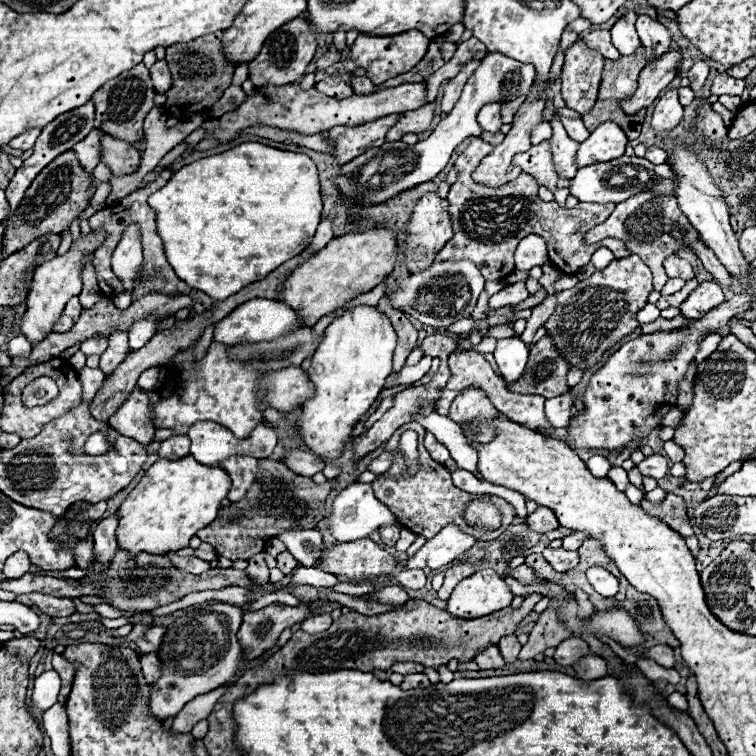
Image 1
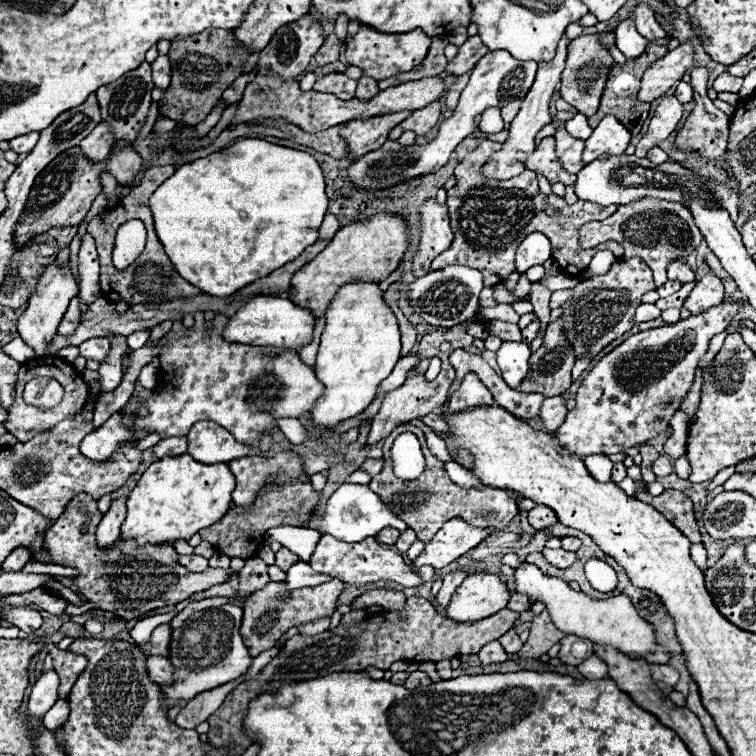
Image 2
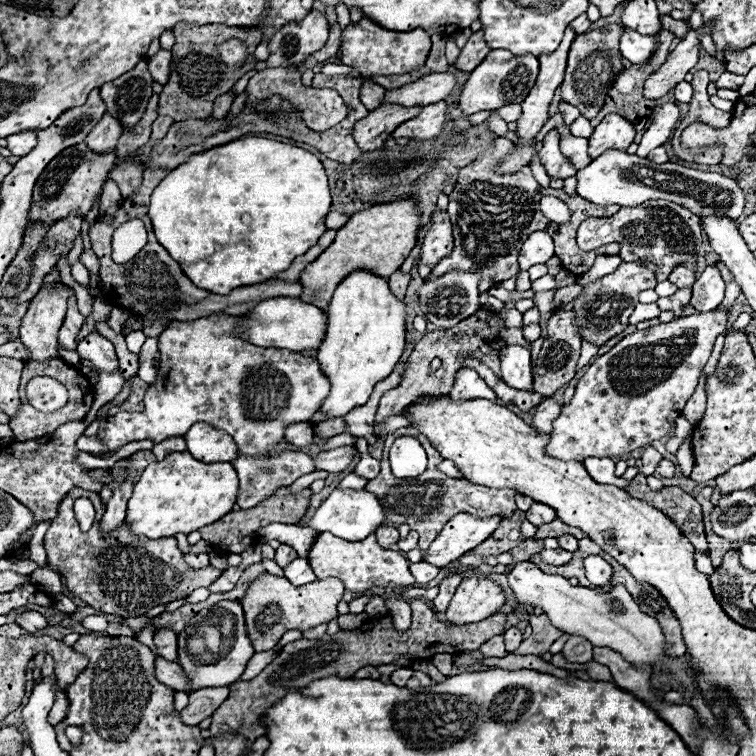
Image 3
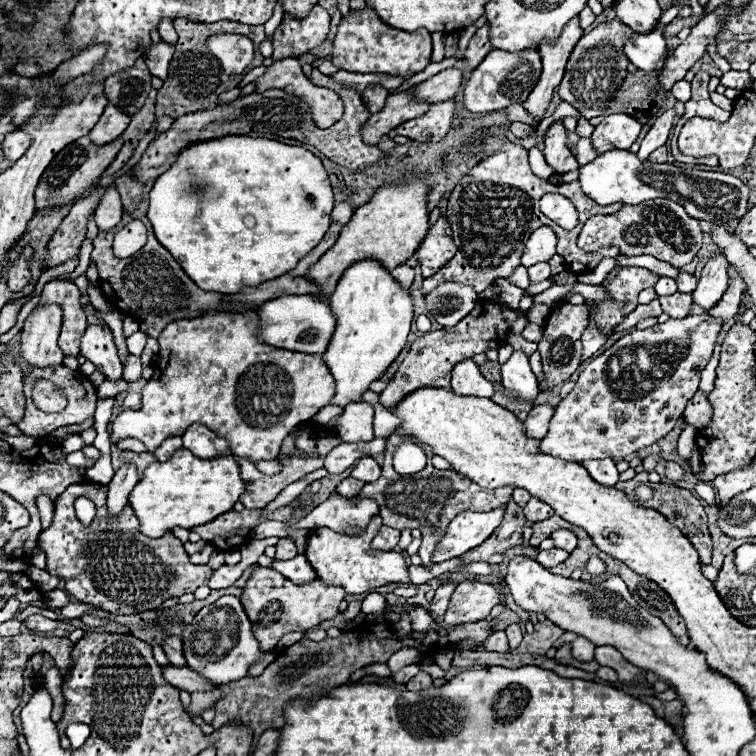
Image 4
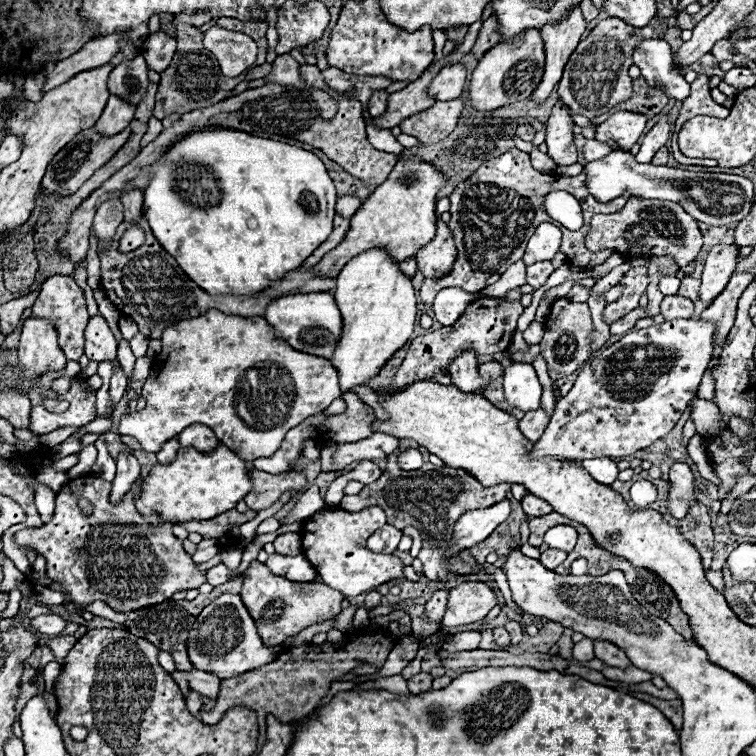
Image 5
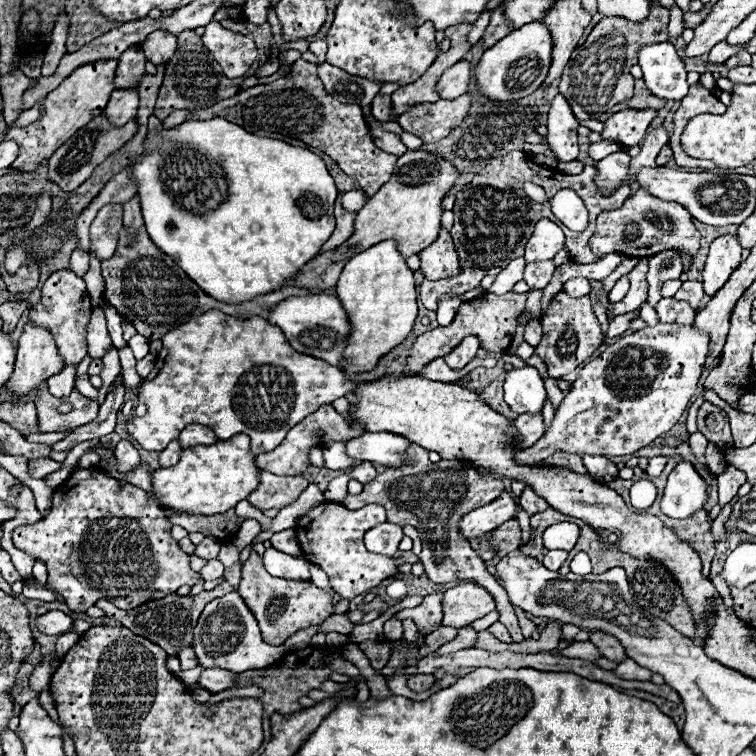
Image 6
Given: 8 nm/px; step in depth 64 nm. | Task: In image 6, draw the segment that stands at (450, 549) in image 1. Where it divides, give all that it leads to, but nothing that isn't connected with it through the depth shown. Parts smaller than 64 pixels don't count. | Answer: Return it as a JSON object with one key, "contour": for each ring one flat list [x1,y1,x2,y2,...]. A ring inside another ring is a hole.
{"contour":[[502,492,496,500,486,506,480,506,460,520,460,530,464,538,474,538,498,528,502,522,514,518,516,502,508,492]]}

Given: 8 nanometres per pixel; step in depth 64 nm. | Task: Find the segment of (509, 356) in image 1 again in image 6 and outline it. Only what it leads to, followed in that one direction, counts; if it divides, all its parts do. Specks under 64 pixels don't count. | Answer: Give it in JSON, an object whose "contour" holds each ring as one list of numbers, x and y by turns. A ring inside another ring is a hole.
{"contour":[[532,366,514,368,504,380,504,400,518,414,540,414,546,402,546,390,538,370]]}

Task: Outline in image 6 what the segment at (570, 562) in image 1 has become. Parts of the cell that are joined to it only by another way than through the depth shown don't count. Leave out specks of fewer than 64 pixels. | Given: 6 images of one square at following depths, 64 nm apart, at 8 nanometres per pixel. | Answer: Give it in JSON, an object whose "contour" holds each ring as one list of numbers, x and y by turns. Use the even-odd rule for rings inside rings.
{"contour":[[550,550,550,552,544,556,542,564,544,564,548,570,558,570,558,568,564,564,566,556,568,556,568,552,564,552,564,550]]}

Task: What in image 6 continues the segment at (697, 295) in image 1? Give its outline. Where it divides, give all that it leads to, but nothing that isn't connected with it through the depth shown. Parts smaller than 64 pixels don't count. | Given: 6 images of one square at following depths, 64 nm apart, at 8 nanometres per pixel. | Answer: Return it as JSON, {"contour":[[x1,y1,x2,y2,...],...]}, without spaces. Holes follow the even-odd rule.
{"contour":[[724,234,718,236,712,244,710,244,710,254,704,266,704,292,708,296,714,296,724,284,726,278,730,278,730,274,738,268,740,264,740,254,742,254,742,246,738,242,736,234]]}

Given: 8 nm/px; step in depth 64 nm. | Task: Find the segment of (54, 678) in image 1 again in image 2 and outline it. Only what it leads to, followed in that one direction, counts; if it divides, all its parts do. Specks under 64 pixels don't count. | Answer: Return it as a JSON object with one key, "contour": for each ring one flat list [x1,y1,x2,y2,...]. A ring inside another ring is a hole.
{"contour":[[46,672,42,674,36,684,32,686,30,698,28,698,28,708,26,708,26,716,30,718,38,718,42,720,44,714,54,706,54,702,58,700,58,676,56,672]]}

